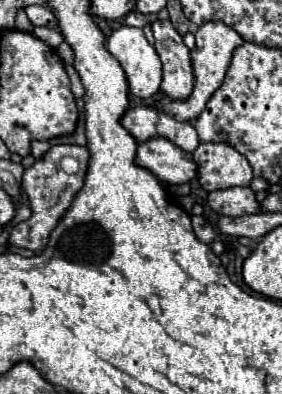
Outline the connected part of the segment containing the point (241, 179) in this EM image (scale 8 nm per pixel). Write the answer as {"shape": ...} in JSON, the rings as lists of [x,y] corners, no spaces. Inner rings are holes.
{"shape":[[[201,143],[193,151],[193,159],[199,165],[199,181],[205,191],[247,187],[253,179],[247,159],[227,143]]]}

